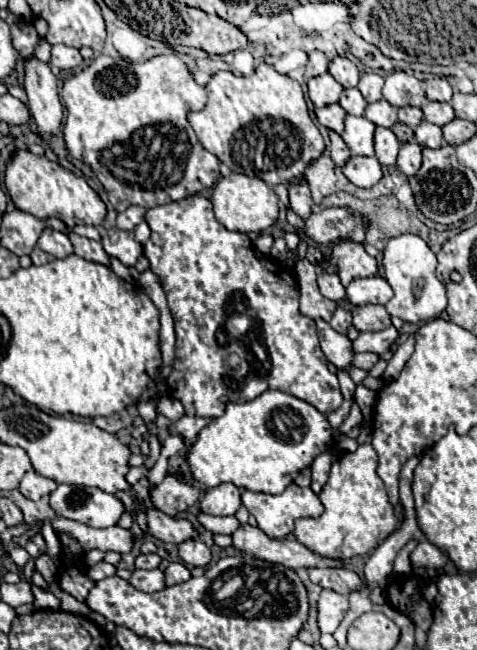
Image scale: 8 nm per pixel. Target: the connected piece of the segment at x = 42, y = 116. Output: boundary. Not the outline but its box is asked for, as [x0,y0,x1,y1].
[24,57,64,133]

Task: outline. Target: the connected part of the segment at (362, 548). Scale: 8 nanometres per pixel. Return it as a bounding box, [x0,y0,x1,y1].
[296,443,398,561]

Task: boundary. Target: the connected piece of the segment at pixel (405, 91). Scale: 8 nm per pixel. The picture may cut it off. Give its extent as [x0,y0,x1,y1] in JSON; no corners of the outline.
[382,71,428,107]

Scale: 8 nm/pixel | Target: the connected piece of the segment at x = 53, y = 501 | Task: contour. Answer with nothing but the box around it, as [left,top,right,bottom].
[50,485,124,527]

